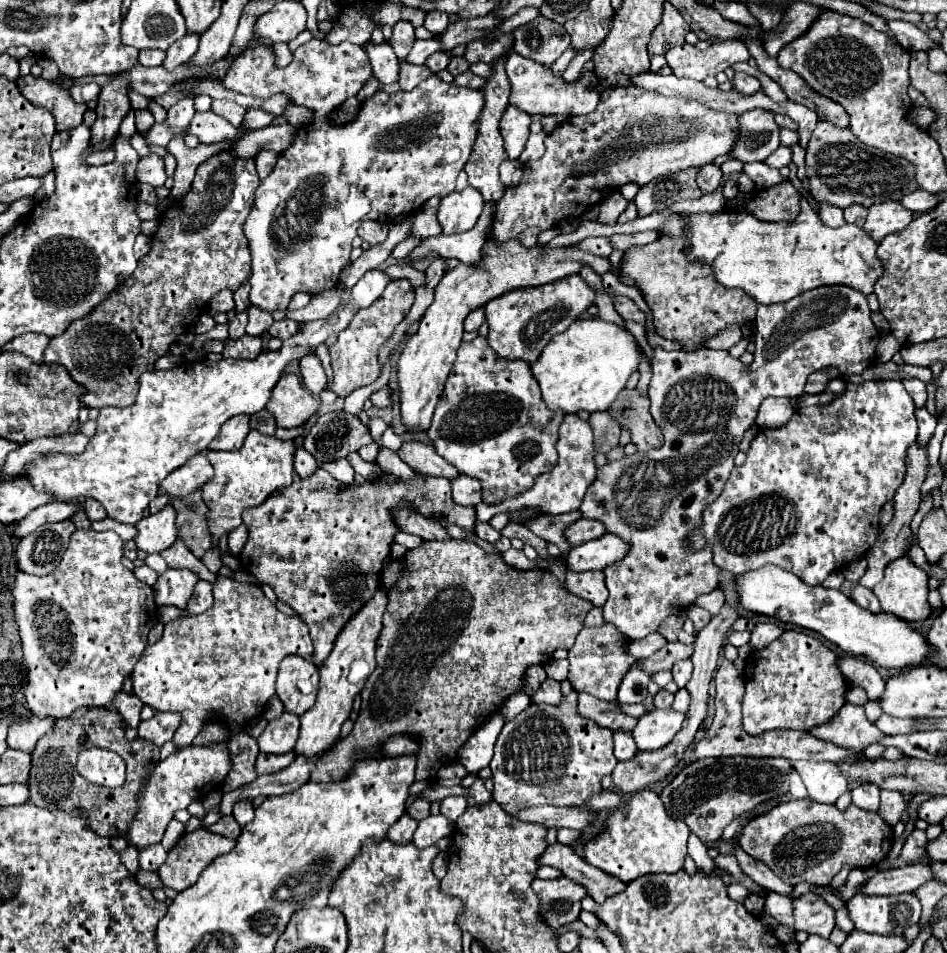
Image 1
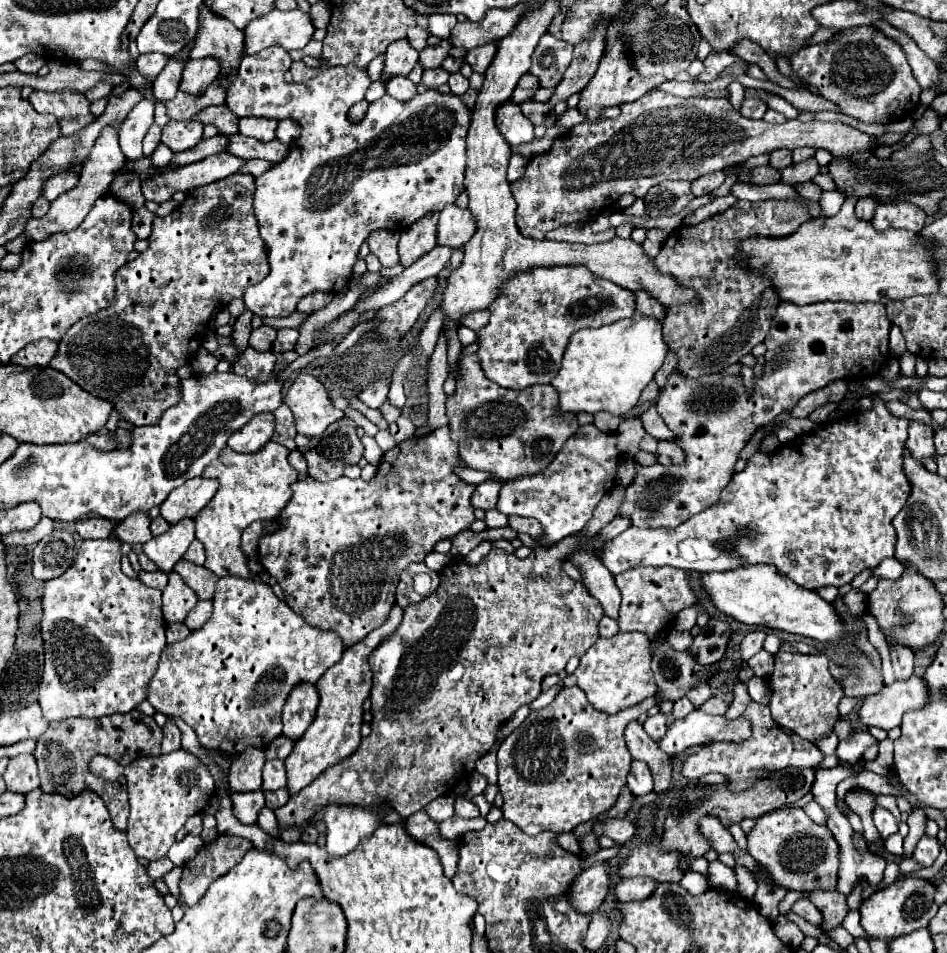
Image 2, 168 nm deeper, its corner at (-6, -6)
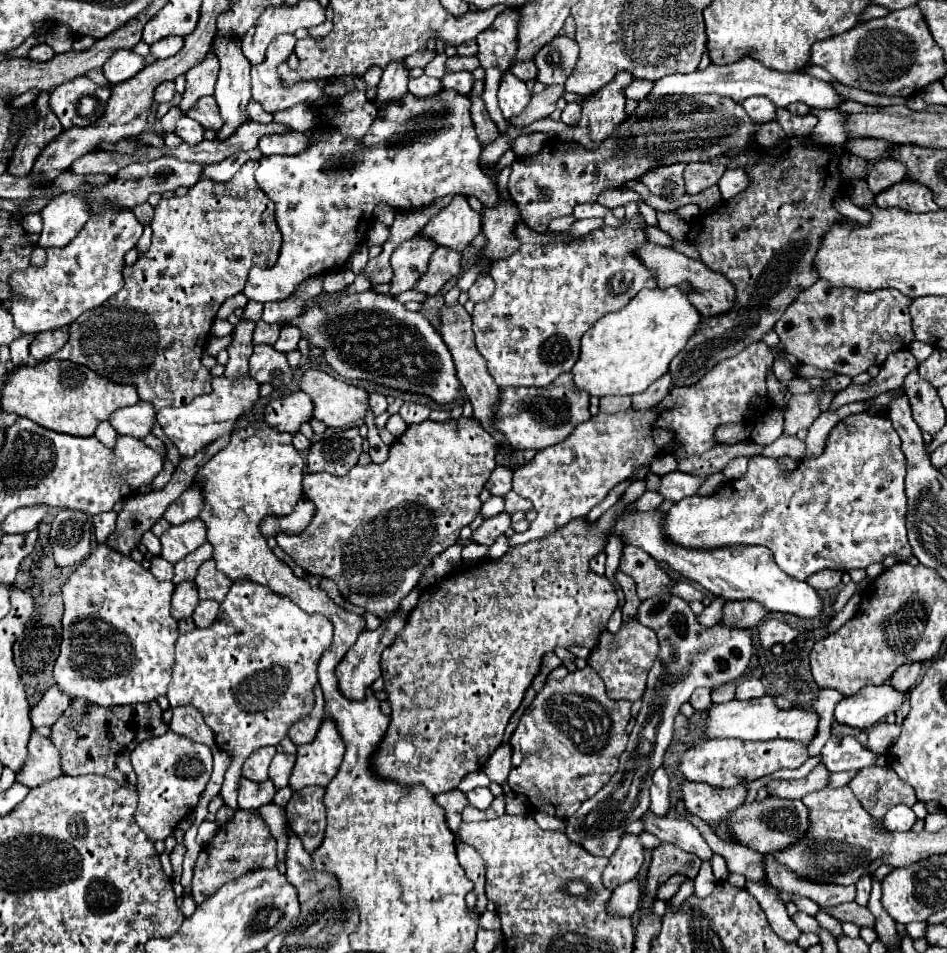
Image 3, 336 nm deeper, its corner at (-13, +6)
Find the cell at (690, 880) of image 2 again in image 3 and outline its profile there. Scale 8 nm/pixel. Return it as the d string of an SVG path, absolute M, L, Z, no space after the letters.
M685 878L685 884L681 884L679 888L679 894L675 894L675 900L673 900L673 906L677 908L685 898L689 898L693 894L693 880L691 878Z

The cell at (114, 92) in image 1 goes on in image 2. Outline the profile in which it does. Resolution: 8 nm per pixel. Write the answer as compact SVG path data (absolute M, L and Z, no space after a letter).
M110 126L104 128L100 138L96 140L92 152L90 152L88 162L84 162L84 166L82 166L82 176L80 176L78 186L68 190L68 192L64 192L64 194L60 194L60 198L56 198L52 202L52 206L50 206L46 216L30 218L28 224L26 224L26 230L24 230L26 238L30 242L38 242L38 240L44 240L44 238L48 238L52 234L60 234L60 232L64 234L68 230L74 230L82 222L82 218L88 214L88 210L94 206L96 198L100 198L102 194L108 192L110 182L114 180L116 172L124 166L124 162L126 162L126 158L124 158L124 152L120 150L120 144L118 144L118 132L114 128L110 128Z

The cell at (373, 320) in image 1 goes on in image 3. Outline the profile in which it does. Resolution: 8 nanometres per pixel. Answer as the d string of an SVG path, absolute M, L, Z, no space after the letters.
M437 246L437 250L433 252L433 256L427 264L427 272L419 278L419 282L413 286L413 290L425 294L427 298L435 296L447 280L457 276L459 264L461 264L459 252L449 250L447 246Z

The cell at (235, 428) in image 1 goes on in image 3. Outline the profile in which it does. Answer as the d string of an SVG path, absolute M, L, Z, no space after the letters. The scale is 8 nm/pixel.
M299 390L289 396L271 400L265 408L263 420L265 424L269 424L279 432L295 434L299 426L311 418L311 410L313 410L311 398Z

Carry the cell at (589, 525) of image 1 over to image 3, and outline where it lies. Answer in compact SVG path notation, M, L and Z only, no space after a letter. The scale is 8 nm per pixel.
M647 490L641 498L637 498L635 502L629 504L629 510L631 512L649 512L649 510L655 510L661 502L663 502L663 498L657 492Z

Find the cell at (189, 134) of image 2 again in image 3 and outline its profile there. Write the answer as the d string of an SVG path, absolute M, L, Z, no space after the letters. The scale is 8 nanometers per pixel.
M183 116L183 118L177 122L175 134L177 134L183 142L187 142L187 144L191 144L191 146L195 146L195 144L199 144L199 142L203 140L205 128L203 128L203 126L199 126L199 122L191 120L189 116Z

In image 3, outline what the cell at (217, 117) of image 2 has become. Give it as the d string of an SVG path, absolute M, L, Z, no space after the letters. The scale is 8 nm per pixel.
M213 96L199 98L199 102L195 102L195 106L187 114L193 120L197 120L203 128L211 128L215 132L219 132L223 128L223 118L219 116L219 106Z

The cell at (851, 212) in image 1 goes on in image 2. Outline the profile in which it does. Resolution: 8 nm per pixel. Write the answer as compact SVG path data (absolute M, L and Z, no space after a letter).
M860 198L856 204L856 216L862 220L872 220L874 210L880 202L872 202L872 198Z

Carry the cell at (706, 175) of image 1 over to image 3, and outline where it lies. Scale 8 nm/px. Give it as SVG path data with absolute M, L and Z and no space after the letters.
M711 162L687 164L687 168L685 168L687 194L699 194L701 190L717 184L725 170L727 168L723 164L711 164Z

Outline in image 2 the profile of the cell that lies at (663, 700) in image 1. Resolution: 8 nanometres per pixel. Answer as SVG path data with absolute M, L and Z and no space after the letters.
M680 698L680 700L674 704L672 716L674 716L674 718L684 718L684 716L688 716L688 714L694 712L694 710L696 710L696 708L694 708L692 702L688 702L688 698Z

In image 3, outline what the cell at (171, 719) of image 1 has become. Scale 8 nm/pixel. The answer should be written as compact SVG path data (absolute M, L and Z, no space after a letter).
M179 706L173 708L173 720L169 724L175 734L181 734L185 738L191 738L193 742L203 742L207 746L213 746L213 730L205 726L203 716L193 706Z

